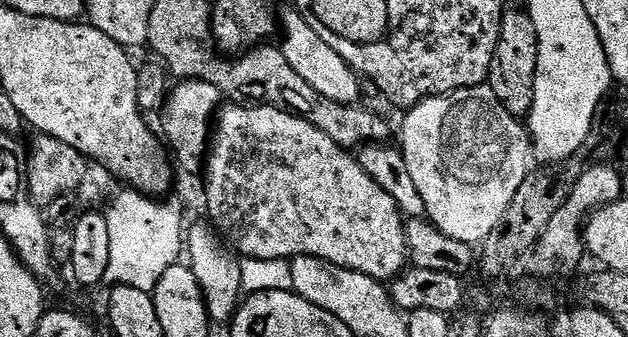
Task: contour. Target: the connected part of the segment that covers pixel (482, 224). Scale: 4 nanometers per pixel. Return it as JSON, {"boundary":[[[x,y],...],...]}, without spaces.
{"boundary":[[[487,86],[460,88],[447,96],[428,96],[404,116],[399,149],[405,156],[415,190],[423,200],[425,216],[444,236],[470,246],[480,245],[507,212],[527,173],[525,163],[531,160],[531,141],[526,125],[496,100],[495,90]]]}

